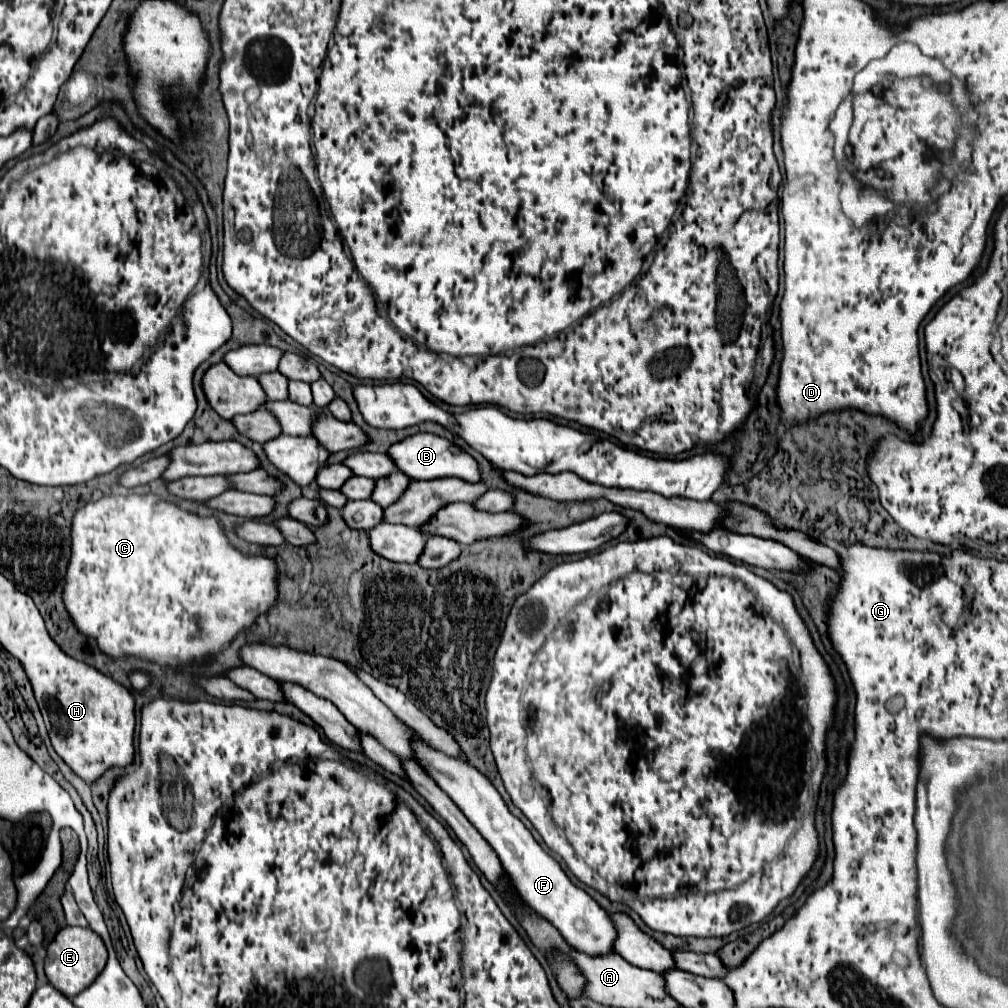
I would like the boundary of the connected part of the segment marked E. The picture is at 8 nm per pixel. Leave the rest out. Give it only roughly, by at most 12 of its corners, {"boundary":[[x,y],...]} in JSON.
{"boundary":[[63,928],[47,946],[45,974],[67,998],[105,968],[91,928]]}

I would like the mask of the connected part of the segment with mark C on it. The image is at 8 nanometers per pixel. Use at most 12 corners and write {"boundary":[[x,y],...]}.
{"boundary":[[155,494],[73,518],[65,608],[109,656],[205,662],[277,566]]}

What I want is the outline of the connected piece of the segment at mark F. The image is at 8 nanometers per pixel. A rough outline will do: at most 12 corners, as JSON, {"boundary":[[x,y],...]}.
{"boundary":[[413,758],[489,840],[525,902],[573,948],[613,952],[607,912],[467,760]]}

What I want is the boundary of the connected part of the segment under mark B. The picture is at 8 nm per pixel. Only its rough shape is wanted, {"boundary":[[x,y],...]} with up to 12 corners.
{"boundary":[[415,434],[389,448],[411,480],[479,482],[477,462],[453,442]]}

